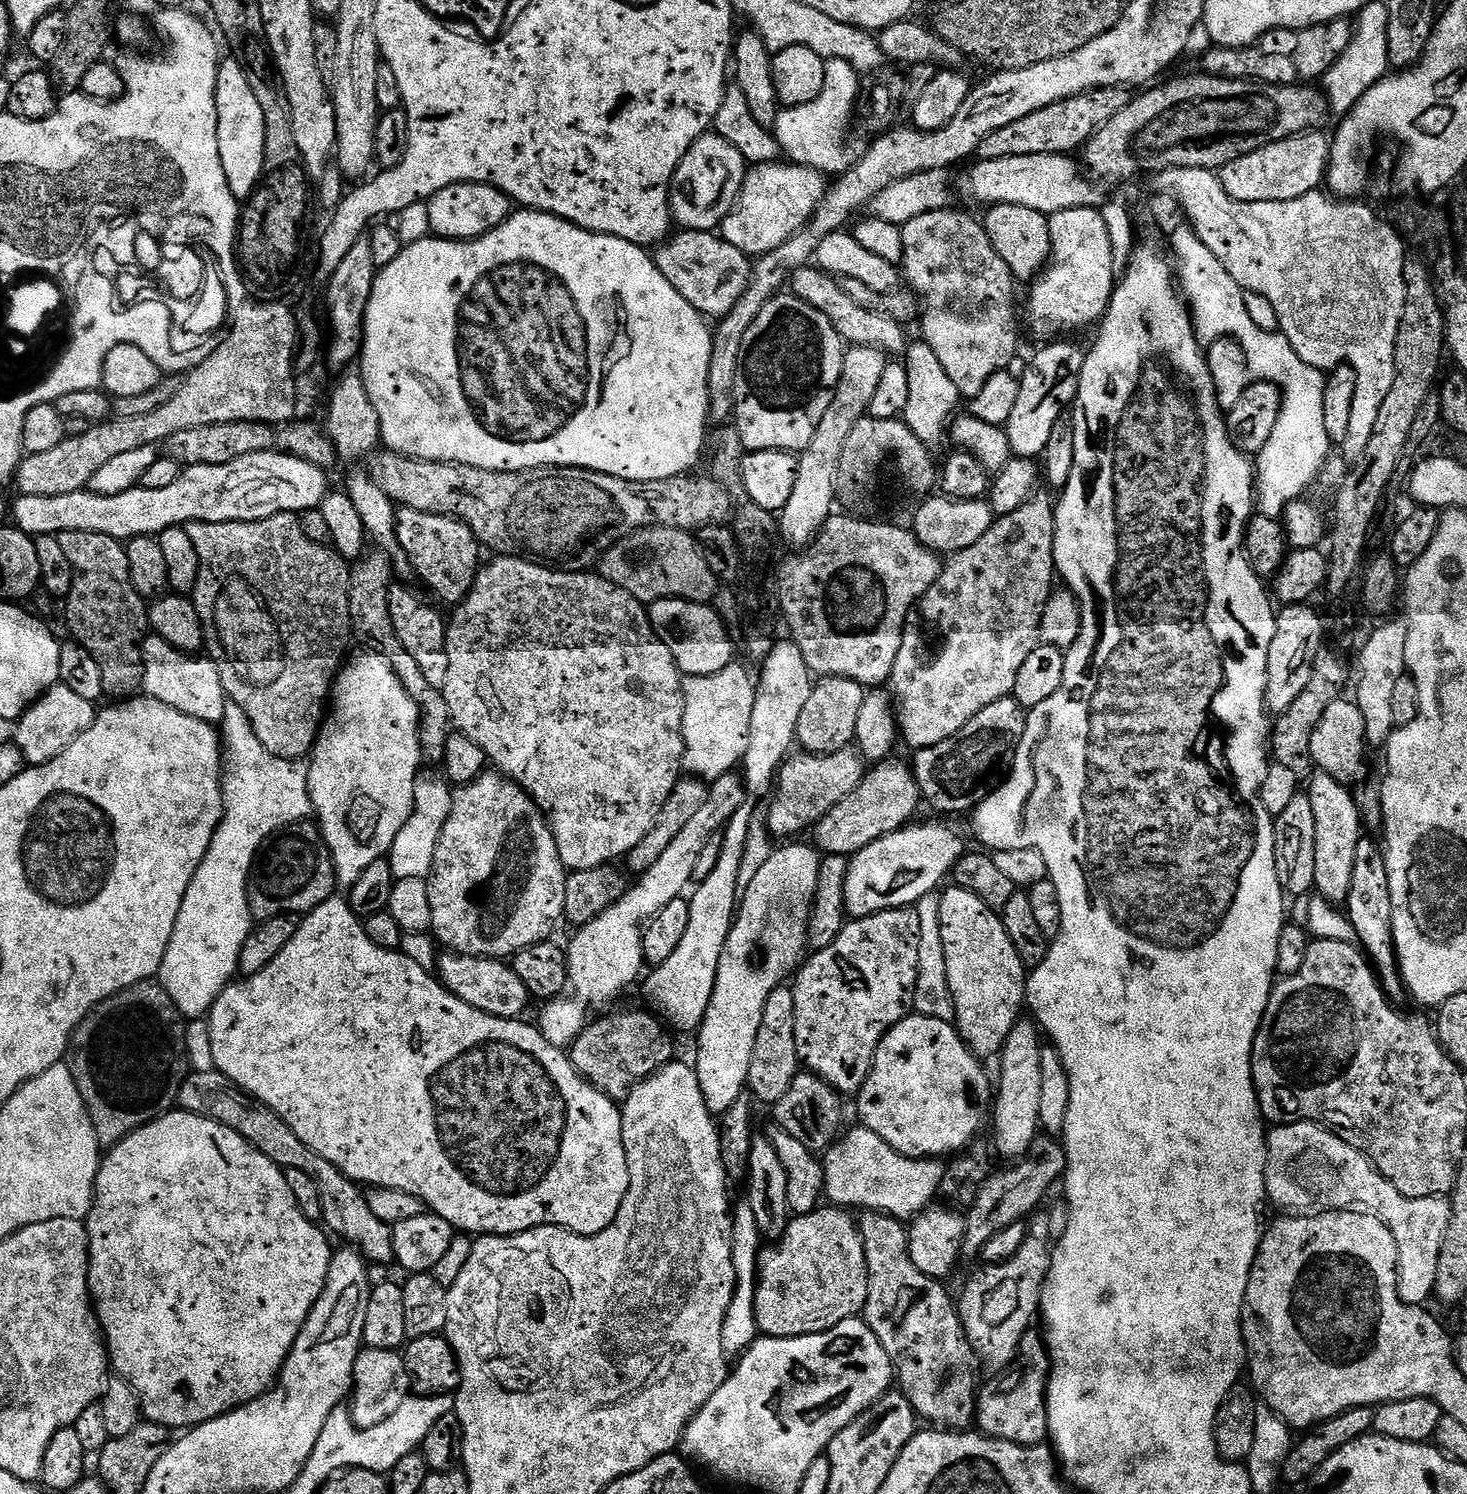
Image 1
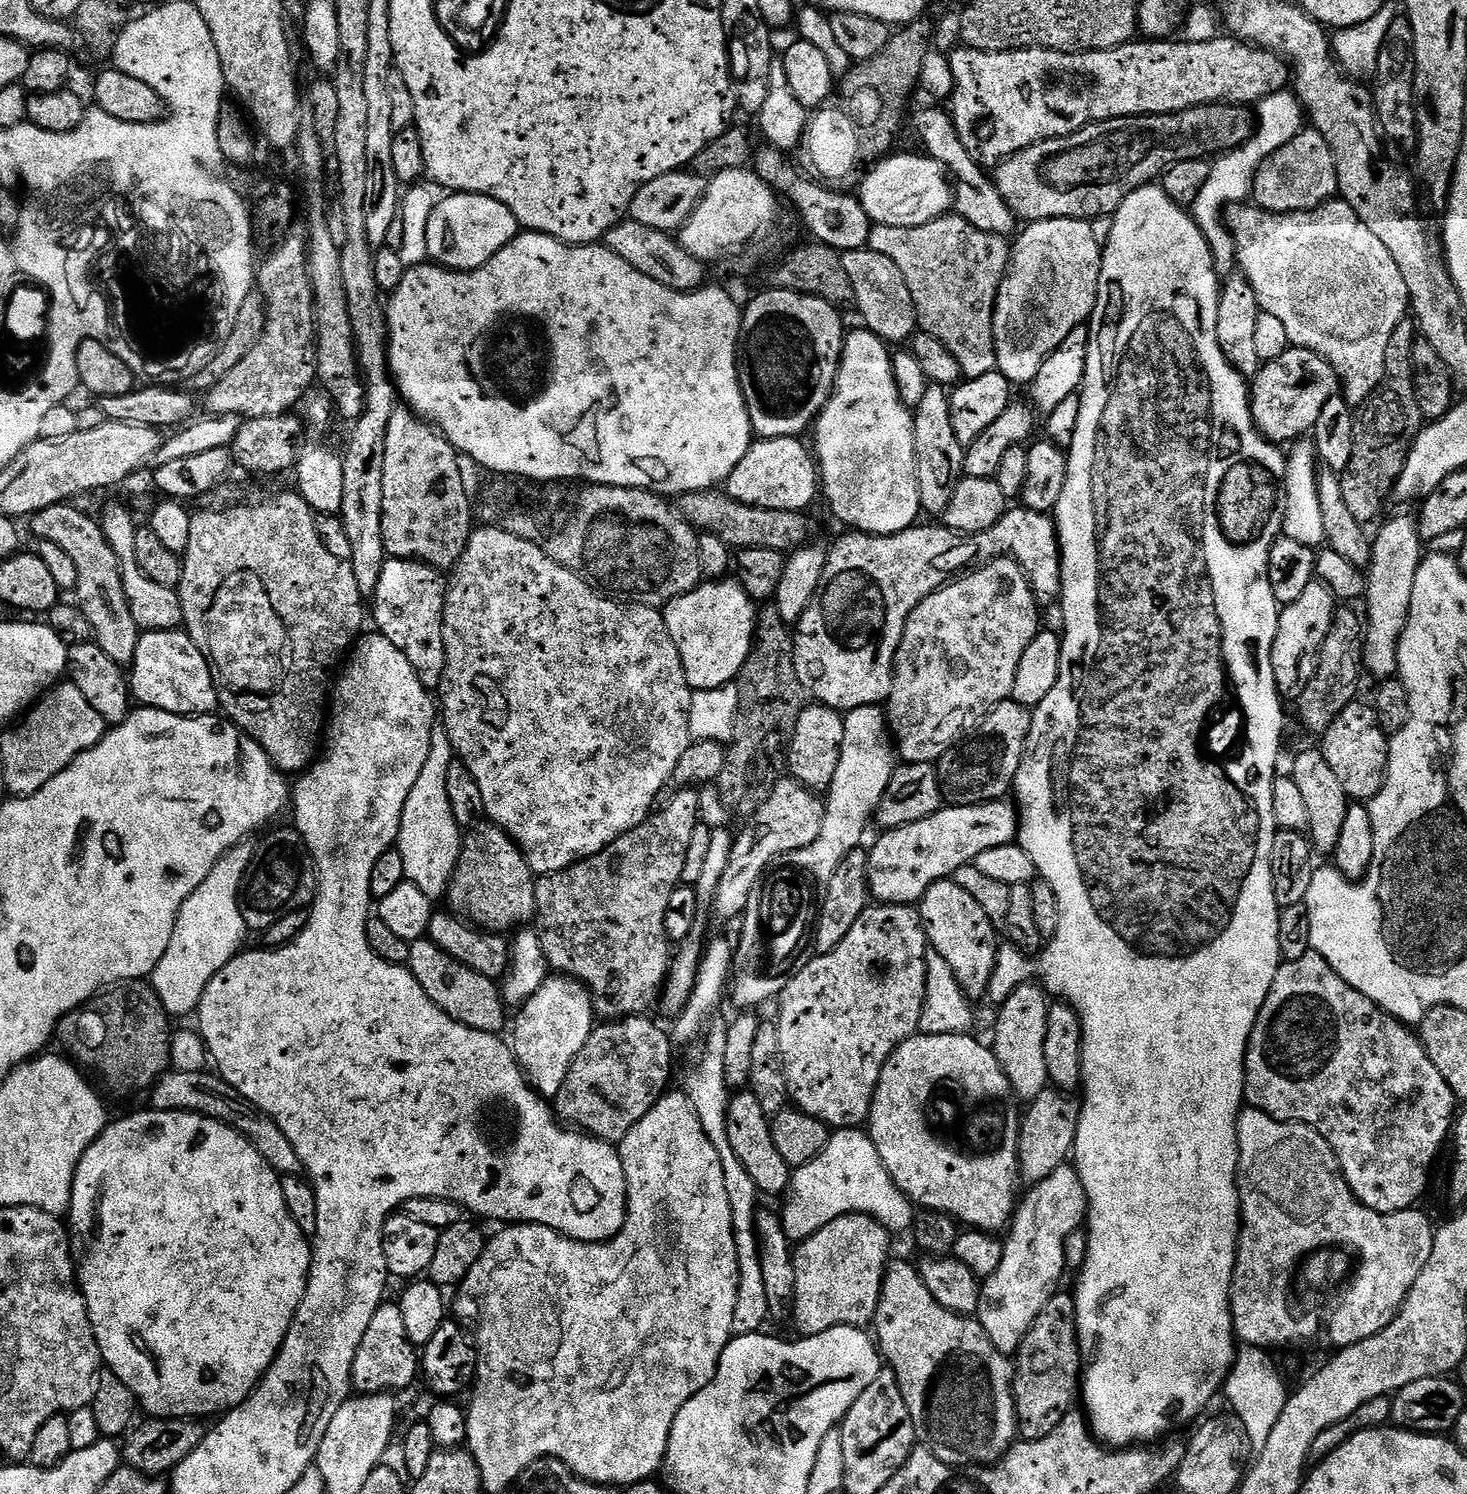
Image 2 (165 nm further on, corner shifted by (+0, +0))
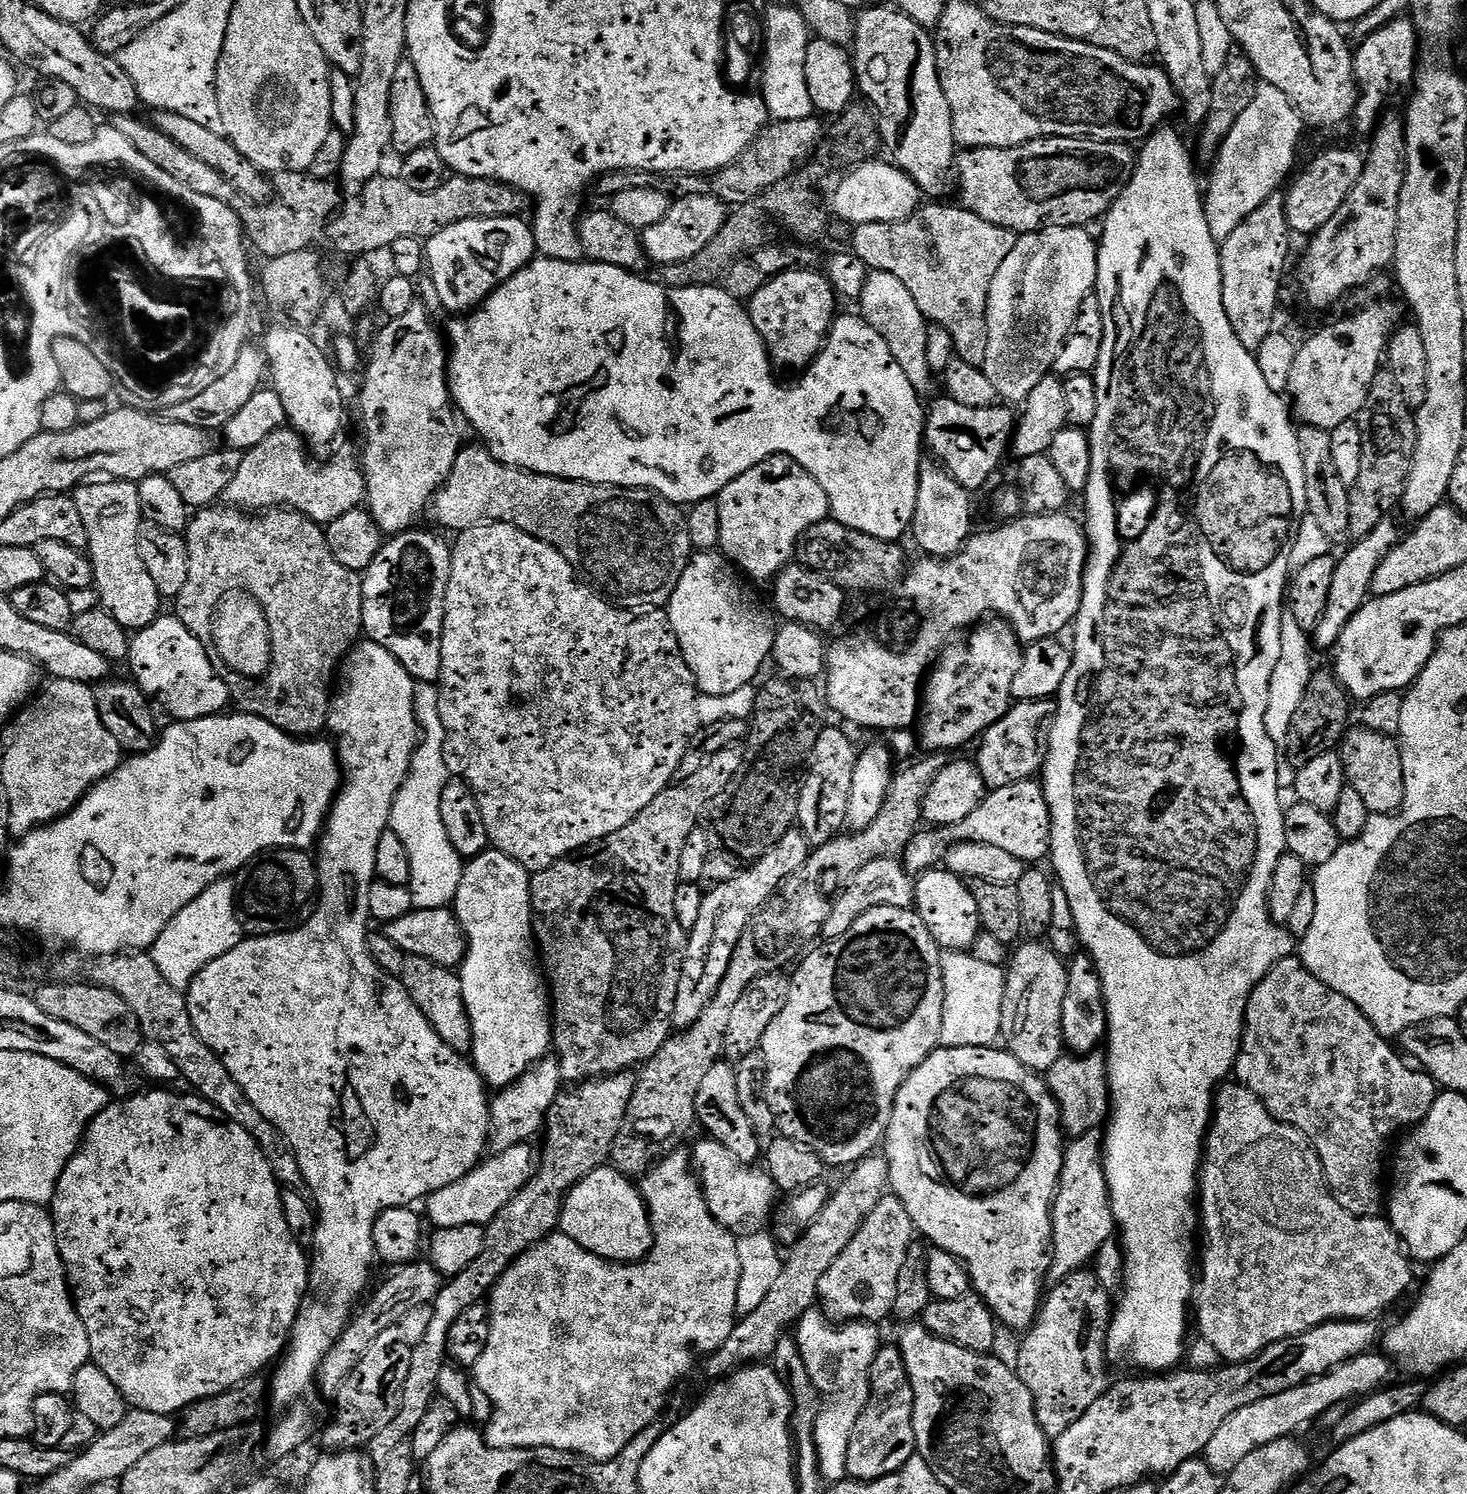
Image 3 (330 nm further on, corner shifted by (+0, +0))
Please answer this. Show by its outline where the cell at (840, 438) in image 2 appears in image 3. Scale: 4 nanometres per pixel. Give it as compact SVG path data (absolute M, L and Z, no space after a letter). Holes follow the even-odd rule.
M534 258L525 268L518 270L518 274L494 289L479 308L449 320L452 321L448 324L448 332L446 328L446 336L450 344L452 339L456 347L456 353L454 350L448 352L448 387L452 389L452 399L459 415L472 423L473 430L484 439L481 440L483 447L498 458L498 462L543 476L580 480L583 484L649 488L674 504L691 506L699 500L719 497L726 485L746 474L746 470L758 466L758 462L771 456L789 456L816 479L822 490L826 490L831 519L854 530L862 530L862 534L893 542L899 541L899 536L909 531L918 498L918 474L922 459L920 448L922 452L926 408L920 405L922 396L894 360L894 354L886 346L882 334L878 334L878 330L874 330L859 315L840 314L833 319L824 347L799 377L800 384L792 384L789 388L783 388L776 381L777 373L764 350L764 339L758 334L747 307L720 286L667 288L656 283L655 279L627 272L618 266Z

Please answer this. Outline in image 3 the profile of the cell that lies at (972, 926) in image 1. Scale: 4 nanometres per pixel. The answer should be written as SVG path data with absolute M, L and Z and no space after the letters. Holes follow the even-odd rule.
M947 870L919 873L916 880L915 912L926 922L926 930L935 938L941 949L953 952L971 950L981 934L980 915L967 883Z

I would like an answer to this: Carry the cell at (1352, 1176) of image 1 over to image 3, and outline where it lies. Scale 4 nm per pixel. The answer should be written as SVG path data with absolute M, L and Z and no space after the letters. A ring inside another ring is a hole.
M1228 1082L1223 1085L1215 1093L1214 1096L1214 1111L1212 1113L1212 1123L1208 1130L1208 1138L1206 1141L1206 1147L1204 1149L1204 1159L1202 1161L1202 1167L1200 1170L1200 1178L1198 1181L1198 1220L1202 1225L1202 1232L1204 1228L1204 1257L1199 1257L1198 1260L1198 1279L1194 1284L1194 1324L1200 1327L1199 1335L1206 1342L1210 1342L1210 1346L1214 1346L1217 1357L1224 1362L1239 1362L1241 1360L1251 1360L1252 1357L1257 1356L1262 1350L1266 1350L1274 1342L1279 1340L1285 1340L1291 1336L1301 1336L1304 1332L1310 1331L1311 1328L1316 1328L1320 1324L1325 1324L1331 1320L1366 1320L1369 1318L1379 1317L1379 1312L1383 1308L1388 1308L1408 1287L1412 1284L1412 1268L1410 1263L1410 1257L1404 1247L1401 1244L1400 1239L1396 1236L1396 1231L1392 1229L1391 1224L1387 1219L1377 1218L1374 1216L1355 1216L1350 1214L1346 1210L1342 1210L1342 1206L1338 1206L1338 1202L1332 1196L1332 1192L1328 1189L1328 1183L1324 1177L1324 1171L1322 1170L1322 1162L1318 1158L1318 1154L1314 1150L1314 1146L1304 1137L1303 1134L1298 1131L1294 1126L1284 1124L1281 1120L1275 1120L1271 1114L1266 1110L1266 1106L1254 1095L1249 1088L1245 1088L1243 1084L1239 1082Z

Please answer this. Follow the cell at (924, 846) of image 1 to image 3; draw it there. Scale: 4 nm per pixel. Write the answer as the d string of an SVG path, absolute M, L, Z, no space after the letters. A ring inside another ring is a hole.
M1039 779L1014 782L1010 786L991 789L984 800L966 818L957 824L937 827L932 832L917 831L915 838L904 847L902 863L907 872L919 874L931 872L936 864L945 859L949 848L960 844L964 840L986 842L986 846L1002 846L1014 858L1025 862L1040 862L1040 859L1049 855L1052 847L1052 819L1048 803L1044 797L1044 786Z

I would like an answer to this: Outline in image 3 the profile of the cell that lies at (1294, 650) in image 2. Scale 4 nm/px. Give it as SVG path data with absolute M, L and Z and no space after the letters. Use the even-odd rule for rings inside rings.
M1389 518L1378 522L1378 526L1374 526L1374 530L1366 534L1366 538L1355 541L1351 545L1353 548L1344 557L1341 555L1337 559L1334 582L1330 582L1330 596L1322 618L1314 629L1314 644L1317 649L1319 647L1335 649L1336 643L1340 641L1342 630L1346 630L1350 618L1354 618L1356 611L1369 599L1374 570L1378 570L1378 562L1382 562L1382 558L1386 558L1386 554L1390 554L1392 547L1402 538L1402 532L1396 529L1394 521L1395 519Z

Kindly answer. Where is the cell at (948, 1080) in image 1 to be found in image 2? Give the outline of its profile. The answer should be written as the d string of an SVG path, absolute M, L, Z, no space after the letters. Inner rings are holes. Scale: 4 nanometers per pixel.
M917 1034L896 1047L882 1070L872 1099L870 1135L890 1178L913 1205L929 1212L944 1212L969 1229L996 1234L1009 1227L1018 1207L1016 1183L1022 1180L1019 1106L1016 1093L987 1043L979 1044L972 1034Z

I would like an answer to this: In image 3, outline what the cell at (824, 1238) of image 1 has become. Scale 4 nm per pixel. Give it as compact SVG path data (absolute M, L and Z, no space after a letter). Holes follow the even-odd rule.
M886 1194L875 1206L866 1222L854 1234L854 1242L838 1254L838 1262L826 1270L825 1277L820 1283L818 1304L832 1322L877 1322L892 1316L894 1298L898 1298L898 1274L902 1270L902 1262L906 1262L906 1250L914 1242L914 1223L906 1206L895 1194Z

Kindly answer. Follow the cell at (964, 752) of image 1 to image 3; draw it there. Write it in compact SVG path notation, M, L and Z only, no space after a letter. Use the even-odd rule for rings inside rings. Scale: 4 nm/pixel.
M1055 699L1016 702L1001 720L984 731L978 740L980 749L974 755L974 763L989 789L1031 780L1041 771L1042 750L1048 747L1048 733L1055 715Z

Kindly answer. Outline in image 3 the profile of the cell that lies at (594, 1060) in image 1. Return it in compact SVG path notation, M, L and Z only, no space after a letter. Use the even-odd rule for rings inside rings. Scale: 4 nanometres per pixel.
M615 1072L612 1076L598 1076L577 1083L569 1090L561 1091L556 1103L550 1106L548 1118L542 1129L544 1153L538 1156L536 1175L529 1178L526 1186L494 1214L494 1218L484 1228L482 1254L462 1270L462 1274L441 1283L440 1292L432 1300L432 1313L422 1342L412 1345L410 1371L400 1391L400 1405L382 1430L372 1439L371 1459L382 1462L394 1454L394 1450L405 1447L411 1441L418 1422L422 1422L426 1410L438 1396L438 1374L442 1374L448 1360L448 1339L450 1326L462 1315L462 1310L481 1303L491 1293L492 1287L502 1278L504 1271L523 1252L540 1244L547 1236L553 1235L560 1227L560 1211L564 1209L564 1199L579 1180L586 1178L594 1170L609 1163L614 1146L614 1138L622 1130L630 1098L634 1098L637 1073Z

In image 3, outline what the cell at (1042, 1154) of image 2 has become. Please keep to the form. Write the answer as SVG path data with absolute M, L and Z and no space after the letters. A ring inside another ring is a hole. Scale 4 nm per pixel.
M1099 1051L1092 1052L1089 1056L1060 1056L1058 1062L1054 1062L1054 1066L1050 1066L1046 1073L1046 1083L1060 1107L1060 1123L1069 1137L1075 1138L1097 1131L1109 1119L1108 1062Z

